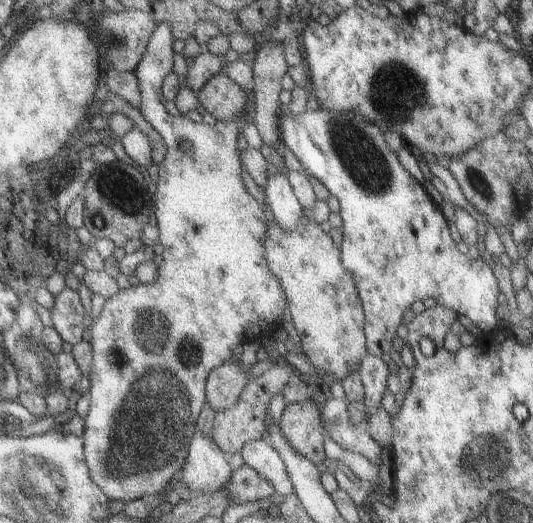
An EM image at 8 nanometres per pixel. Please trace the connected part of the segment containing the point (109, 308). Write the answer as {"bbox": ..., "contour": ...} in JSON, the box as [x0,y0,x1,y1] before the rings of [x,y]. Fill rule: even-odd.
{"bbox":[80,23,288,503],"contour":[[[164,23],[157,25],[149,36],[142,58],[132,71],[136,77],[140,97],[138,111],[143,119],[153,127],[153,130],[161,136],[167,147],[165,158],[157,165],[157,184],[155,184],[152,210],[155,215],[155,221],[157,221],[159,244],[163,247],[163,253],[161,254],[163,260],[161,260],[161,264],[157,268],[157,278],[151,284],[141,284],[141,282],[132,279],[130,286],[117,290],[115,294],[105,299],[101,312],[97,314],[97,318],[92,320],[91,325],[88,327],[91,335],[91,340],[88,342],[91,361],[87,376],[89,379],[89,392],[87,394],[89,410],[85,414],[83,433],[80,437],[82,439],[83,459],[85,467],[88,469],[89,479],[99,488],[99,491],[103,492],[103,495],[109,501],[117,500],[122,503],[142,498],[150,499],[153,495],[168,489],[168,483],[171,478],[177,477],[183,467],[186,449],[195,431],[194,425],[197,416],[206,402],[204,398],[204,383],[209,372],[230,360],[231,350],[237,344],[247,344],[251,341],[259,341],[273,336],[274,331],[281,326],[288,306],[281,291],[281,286],[279,286],[277,278],[269,271],[264,258],[262,243],[268,227],[265,223],[263,208],[247,194],[240,178],[241,165],[236,146],[237,134],[239,134],[245,122],[251,121],[251,92],[244,91],[248,102],[244,105],[242,114],[246,116],[241,122],[216,120],[213,124],[203,124],[201,121],[197,123],[188,120],[184,115],[171,116],[169,112],[165,112],[162,106],[163,100],[160,97],[160,87],[164,77],[171,72],[172,57],[174,56],[174,52],[171,49],[173,41],[174,39],[171,37],[168,25]],[[181,138],[188,140],[191,145],[187,152],[184,152],[179,144]]]}

